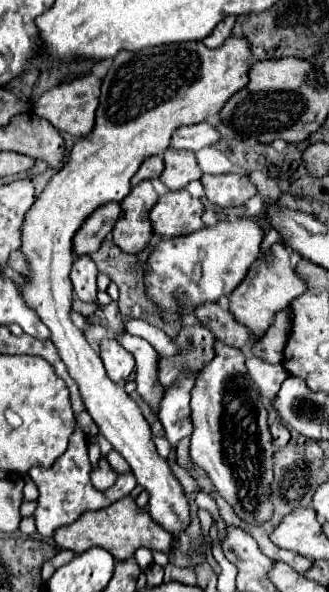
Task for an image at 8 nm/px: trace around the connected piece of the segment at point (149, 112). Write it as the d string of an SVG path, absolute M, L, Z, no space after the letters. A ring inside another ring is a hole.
M229 36L219 48L207 48L203 42L195 40L117 54L103 78L95 128L75 142L67 164L35 198L21 226L19 250L31 268L29 278L25 276L19 286L21 296L49 328L51 342L67 364L71 378L77 382L85 410L99 426L99 432L123 454L137 484L149 492L147 510L151 518L175 536L189 526L189 504L183 486L173 476L169 464L159 456L151 426L143 418L139 406L129 398L123 386L107 376L103 360L71 320L73 284L69 282L69 270L75 262L73 236L99 206L111 200L123 200L131 192L133 174L145 158L167 150L173 130L215 116L227 98L247 84L249 62L249 44L237 36Z

